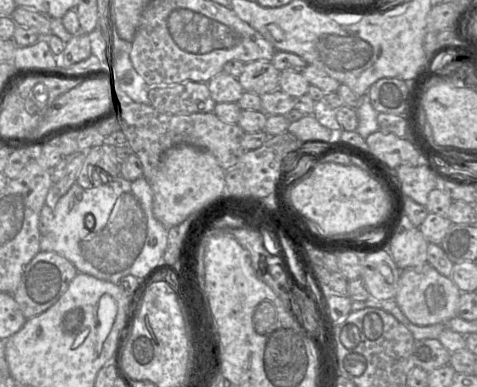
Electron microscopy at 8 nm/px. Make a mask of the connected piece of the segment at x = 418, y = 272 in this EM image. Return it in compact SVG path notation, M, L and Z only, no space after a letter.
M425 263L401 271L398 291L394 297L404 316L414 325L429 326L446 323L458 316L460 290L449 278L441 275L430 264Z

